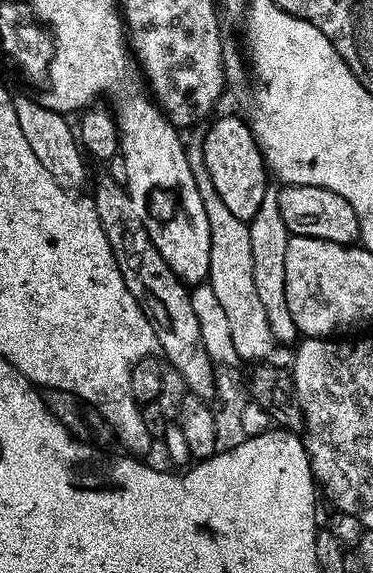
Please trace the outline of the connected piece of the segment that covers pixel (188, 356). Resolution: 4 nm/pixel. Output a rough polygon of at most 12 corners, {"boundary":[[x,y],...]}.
{"boundary":[[124,185],[93,199],[125,290],[190,395],[214,401],[192,289],[157,254]]}

